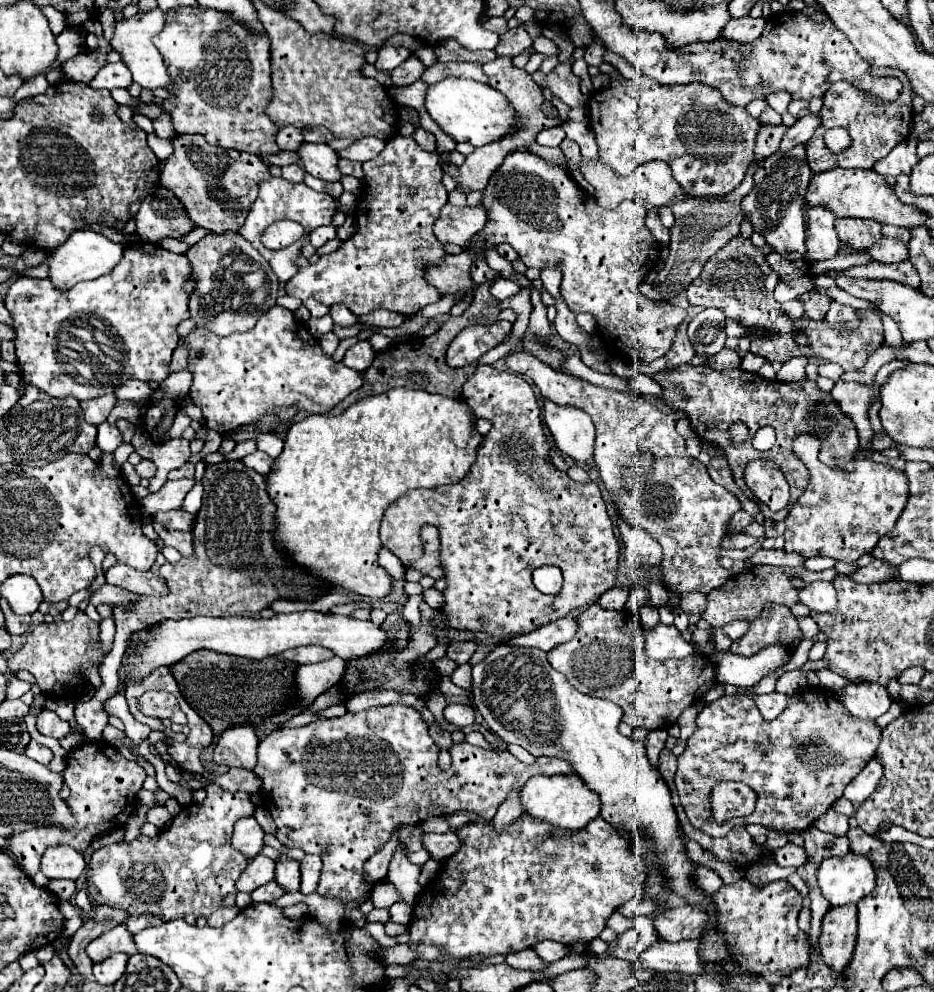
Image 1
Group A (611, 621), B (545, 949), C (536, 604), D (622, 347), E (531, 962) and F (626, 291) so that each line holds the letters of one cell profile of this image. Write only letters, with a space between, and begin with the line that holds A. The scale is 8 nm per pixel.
A
B
C
D F
E

